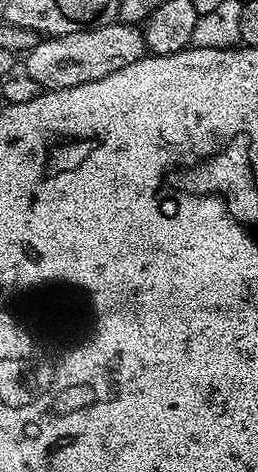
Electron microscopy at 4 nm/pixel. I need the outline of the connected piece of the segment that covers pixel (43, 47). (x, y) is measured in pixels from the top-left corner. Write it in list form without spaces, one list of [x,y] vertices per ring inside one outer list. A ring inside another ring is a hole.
[[[106,23],[93,29],[81,29],[77,33],[65,33],[40,38],[33,49],[21,59],[22,74],[33,77],[43,91],[73,89],[77,85],[89,85],[89,81],[101,81],[125,65],[144,58],[142,30],[134,23]]]

